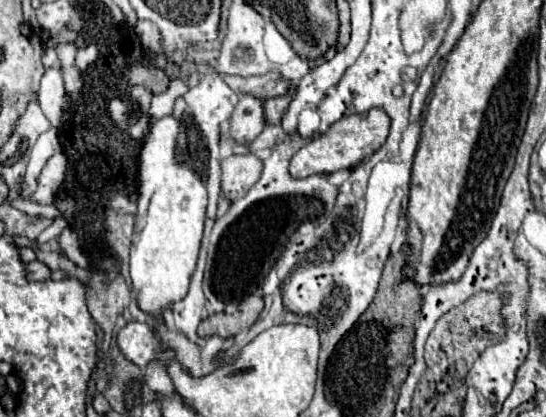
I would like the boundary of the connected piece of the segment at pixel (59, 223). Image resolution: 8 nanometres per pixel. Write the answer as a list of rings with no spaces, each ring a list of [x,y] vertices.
[[[64,215],[54,219],[51,225],[46,228],[38,237],[37,244],[40,246],[54,238],[59,237],[64,228],[68,225],[68,222]]]

